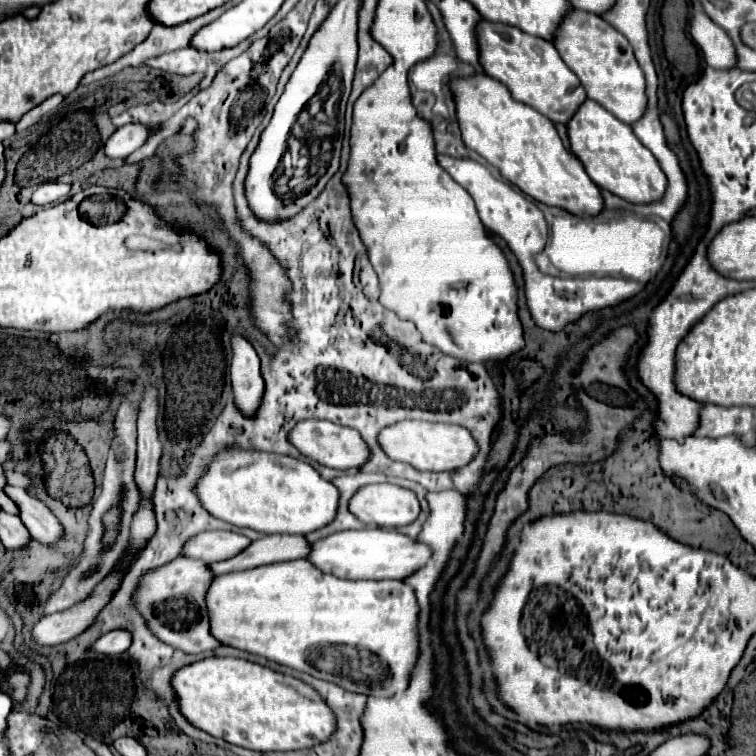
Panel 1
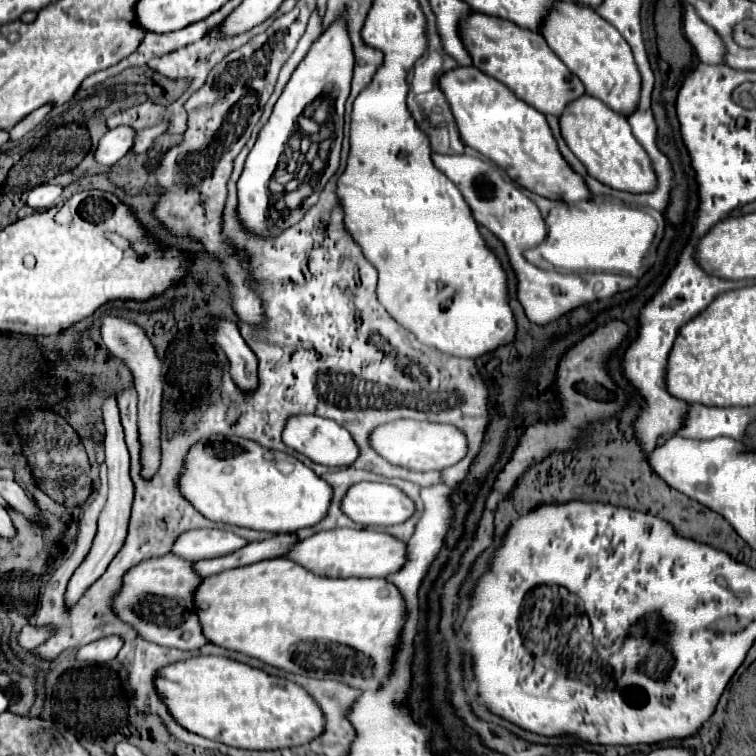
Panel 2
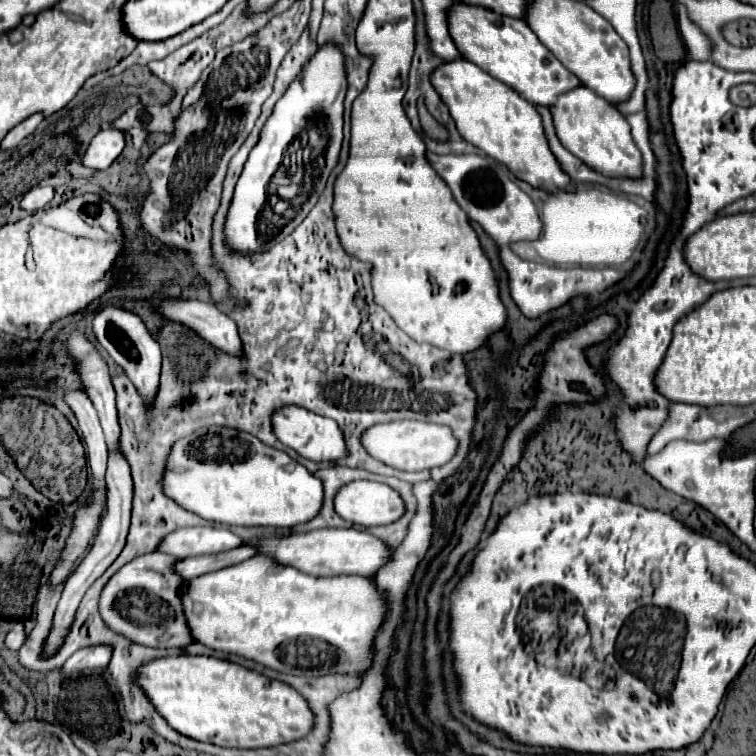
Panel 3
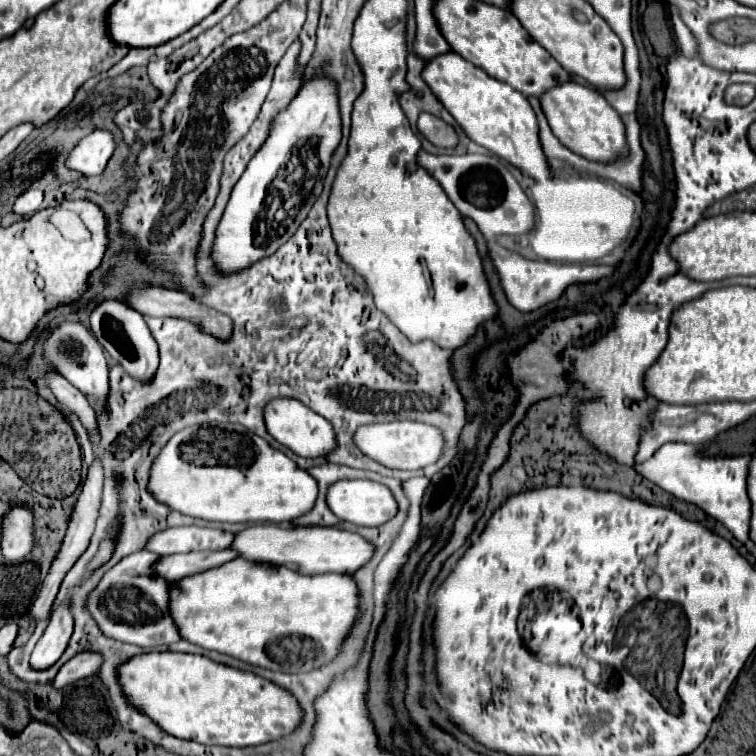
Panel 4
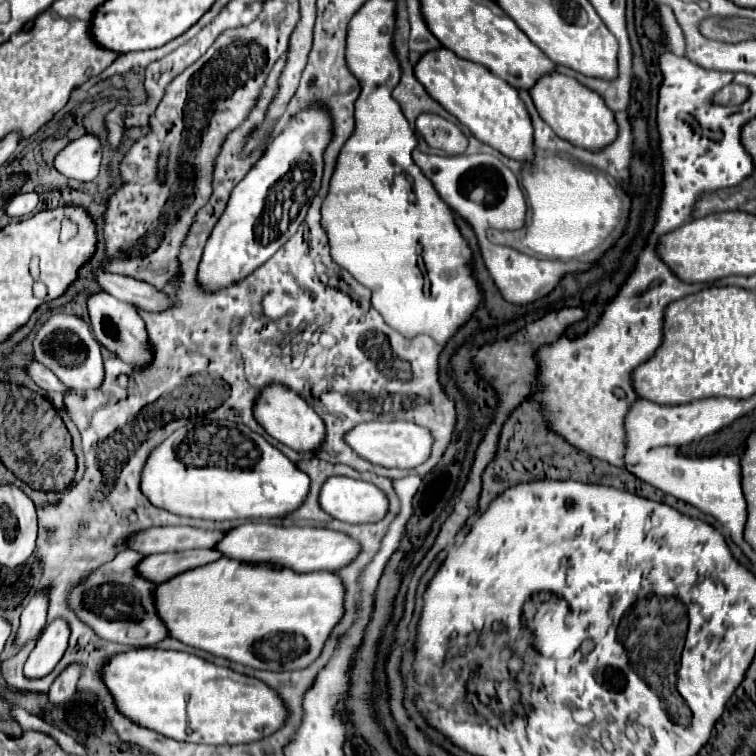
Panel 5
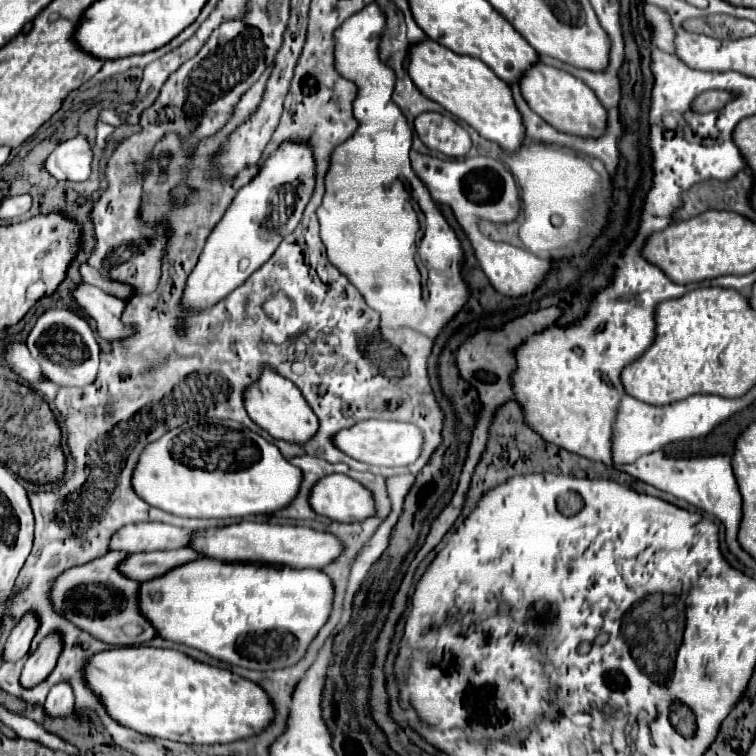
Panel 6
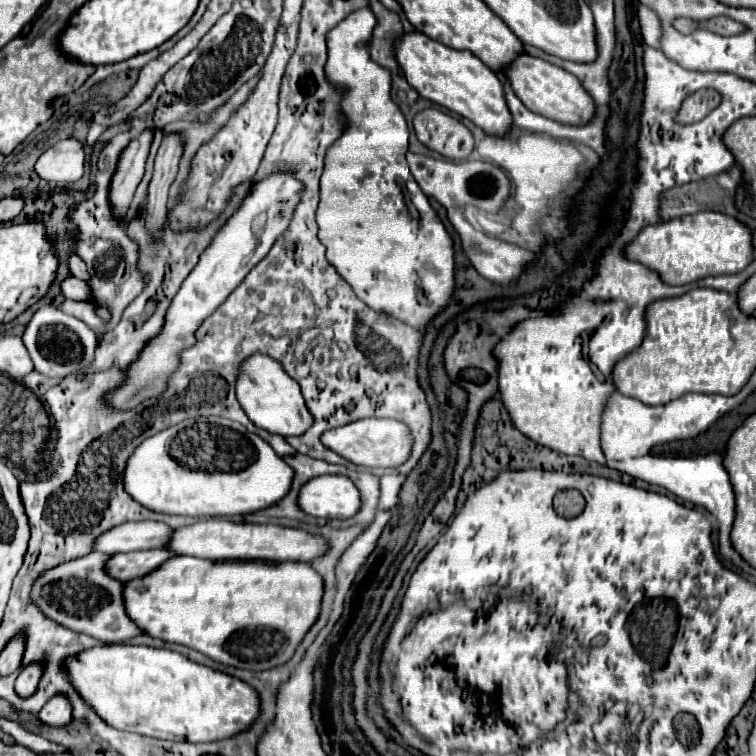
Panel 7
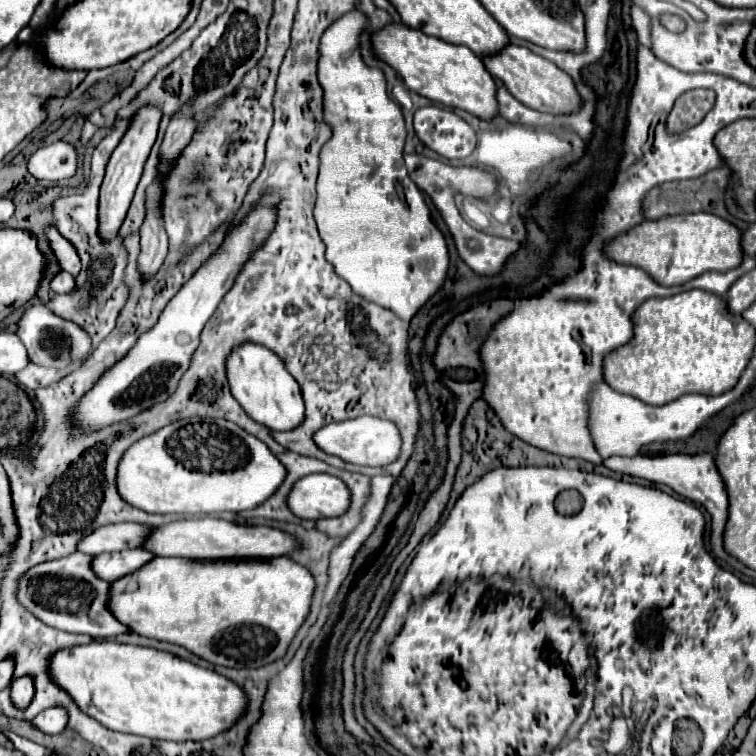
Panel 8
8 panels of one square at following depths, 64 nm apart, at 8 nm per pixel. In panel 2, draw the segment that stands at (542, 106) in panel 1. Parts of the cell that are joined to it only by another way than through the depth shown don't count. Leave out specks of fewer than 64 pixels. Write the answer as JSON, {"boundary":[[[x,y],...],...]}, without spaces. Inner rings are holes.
{"boundary":[[[470,12],[458,26],[464,48],[468,50],[474,66],[488,76],[506,84],[520,100],[532,104],[544,114],[560,114],[568,100],[584,94],[580,80],[568,72],[564,62],[550,50],[546,40],[528,28],[520,28],[510,20],[492,20],[492,16],[480,16]]]}

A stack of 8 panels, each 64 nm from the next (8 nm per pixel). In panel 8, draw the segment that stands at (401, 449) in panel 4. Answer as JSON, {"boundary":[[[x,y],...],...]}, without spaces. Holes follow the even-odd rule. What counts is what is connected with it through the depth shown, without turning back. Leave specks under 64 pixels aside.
{"boundary":[[[360,416],[360,418],[328,424],[320,430],[316,430],[312,440],[326,454],[338,456],[344,462],[350,462],[350,464],[356,464],[356,466],[386,466],[386,464],[394,462],[400,454],[400,432],[398,432],[398,428],[392,422],[380,420],[376,416]]]}

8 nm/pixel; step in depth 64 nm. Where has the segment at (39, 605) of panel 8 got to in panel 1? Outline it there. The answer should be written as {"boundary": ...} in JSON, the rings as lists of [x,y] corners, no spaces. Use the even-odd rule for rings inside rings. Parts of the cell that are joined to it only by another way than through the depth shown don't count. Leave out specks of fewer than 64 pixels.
{"boundary":[[[178,556],[160,568],[152,568],[144,572],[140,584],[132,596],[132,606],[144,618],[148,628],[158,640],[170,644],[186,654],[210,652],[220,642],[208,632],[208,616],[206,616],[206,590],[212,582],[212,572],[208,564],[202,560],[192,560]]]}

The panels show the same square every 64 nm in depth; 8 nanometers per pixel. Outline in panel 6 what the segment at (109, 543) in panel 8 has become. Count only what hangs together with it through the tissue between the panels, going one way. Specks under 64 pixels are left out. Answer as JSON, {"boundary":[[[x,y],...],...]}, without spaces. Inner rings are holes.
{"boundary":[[[140,522],[140,524],[128,524],[120,528],[110,544],[108,550],[120,550],[120,552],[152,552],[152,550],[174,550],[188,546],[190,530],[162,524],[162,522]]]}

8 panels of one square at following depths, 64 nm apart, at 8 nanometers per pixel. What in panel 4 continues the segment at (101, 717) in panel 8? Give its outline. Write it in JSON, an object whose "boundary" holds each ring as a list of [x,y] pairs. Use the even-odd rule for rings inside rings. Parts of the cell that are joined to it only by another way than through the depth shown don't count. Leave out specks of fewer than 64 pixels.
{"boundary":[[[144,652],[132,656],[120,664],[118,684],[128,704],[152,718],[158,728],[198,744],[258,746],[294,732],[302,720],[296,698],[284,688],[198,654]]]}

